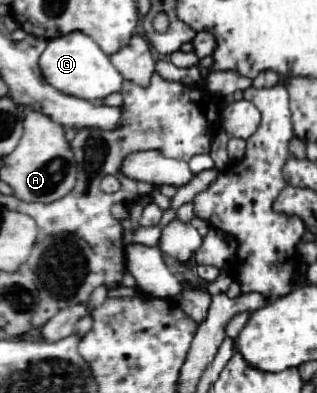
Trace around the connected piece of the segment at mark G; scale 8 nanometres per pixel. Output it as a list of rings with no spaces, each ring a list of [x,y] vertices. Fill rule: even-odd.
[[[71,32],[49,40],[45,52],[39,58],[39,66],[45,80],[53,88],[83,100],[103,100],[109,94],[119,92],[123,84],[123,76],[111,64],[109,56],[83,32]]]

